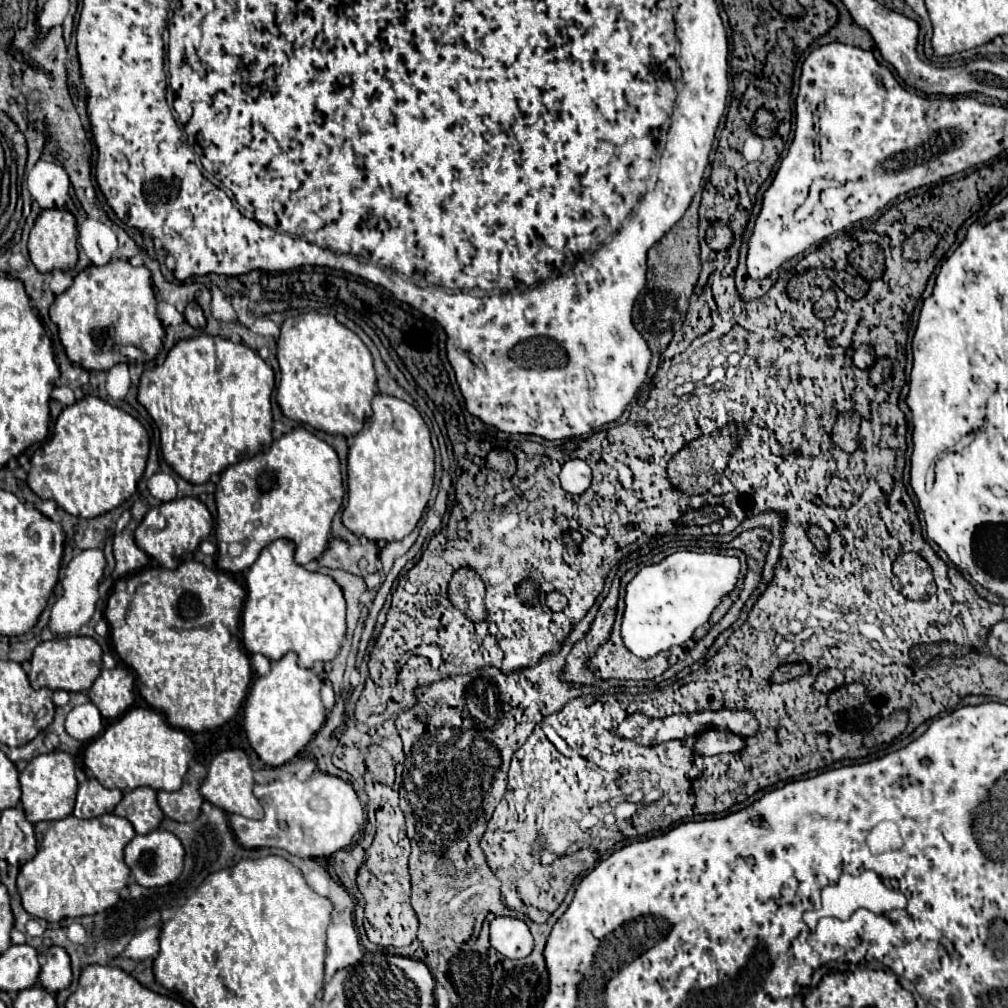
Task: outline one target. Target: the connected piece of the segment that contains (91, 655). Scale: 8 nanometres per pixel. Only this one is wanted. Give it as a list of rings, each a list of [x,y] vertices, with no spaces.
[[[55,637],[51,641],[39,643],[31,657],[31,671],[29,671],[29,683],[33,689],[47,687],[51,691],[63,689],[63,691],[89,691],[93,681],[101,673],[101,647],[91,637]]]

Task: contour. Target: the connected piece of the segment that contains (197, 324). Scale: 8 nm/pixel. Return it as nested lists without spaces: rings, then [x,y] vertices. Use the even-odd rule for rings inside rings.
[[[191,301],[189,305],[187,305],[187,309],[185,309],[185,321],[191,325],[191,327],[195,327],[195,329],[203,329],[205,327],[205,315],[203,315],[203,311],[201,311],[201,307],[195,303],[195,301]]]

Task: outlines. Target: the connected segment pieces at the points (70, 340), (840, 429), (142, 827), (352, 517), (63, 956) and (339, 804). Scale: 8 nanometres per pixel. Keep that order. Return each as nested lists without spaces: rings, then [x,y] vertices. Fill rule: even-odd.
[[[113,259],[103,267],[89,265],[75,279],[73,285],[55,297],[49,309],[51,321],[59,329],[59,339],[67,357],[87,371],[107,371],[119,361],[127,361],[121,347],[135,345],[149,363],[161,351],[165,335],[157,319],[157,299],[151,287],[151,273],[145,265],[133,267],[125,259]]]
[[[843,411],[837,417],[837,423],[833,425],[833,443],[839,445],[843,451],[853,453],[861,441],[859,441],[859,415],[855,411]]]
[[[139,787],[127,791],[113,813],[129,819],[137,833],[155,831],[163,819],[163,811],[159,809],[155,791],[151,787]]]
[[[389,395],[373,397],[373,415],[365,423],[363,431],[353,437],[353,445],[347,457],[347,505],[341,513],[343,525],[357,537],[367,537],[377,543],[393,543],[407,537],[419,523],[431,489],[433,489],[433,471],[435,471],[435,453],[429,439],[429,429],[421,419],[419,411],[405,403],[403,399]]]
[[[61,947],[47,949],[39,981],[49,993],[57,993],[57,991],[69,987],[71,965],[69,965],[69,955],[65,953],[65,949],[61,949]]]
[[[315,771],[315,773],[317,775],[313,775],[307,781],[299,781],[297,777],[289,777],[289,779],[279,779],[279,781],[267,783],[267,785],[255,785],[253,793],[259,799],[259,803],[263,805],[265,817],[261,821],[253,821],[253,819],[245,819],[241,815],[229,815],[231,829],[237,835],[239,843],[245,849],[279,847],[279,849],[289,851],[291,855],[313,857],[313,859],[315,857],[329,857],[335,851],[353,845],[361,837],[363,827],[365,827],[365,819],[367,819],[365,817],[365,809],[363,809],[359,797],[357,797],[353,785],[343,781],[343,779],[339,779],[339,777],[321,773],[321,771]]]

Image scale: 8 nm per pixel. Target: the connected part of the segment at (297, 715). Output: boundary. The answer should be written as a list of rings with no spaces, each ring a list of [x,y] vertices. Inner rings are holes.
[[[287,653],[277,661],[271,661],[271,673],[257,677],[247,699],[243,727],[247,739],[261,761],[269,767],[281,767],[291,761],[325,723],[325,707],[319,697],[321,679],[309,669],[297,665],[295,653]]]

